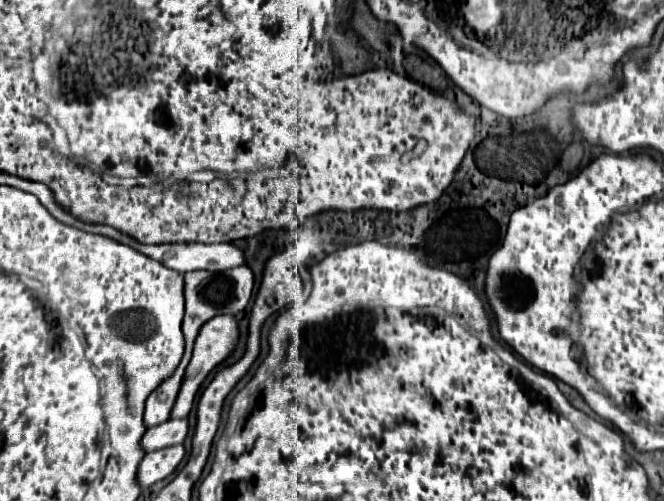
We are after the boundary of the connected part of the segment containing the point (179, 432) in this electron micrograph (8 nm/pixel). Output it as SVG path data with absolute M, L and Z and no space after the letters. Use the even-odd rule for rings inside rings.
M187 418L171 420L171 422L163 422L161 426L147 428L147 432L141 438L141 448L143 452L155 452L161 448L181 444L187 436L187 428L189 428Z

